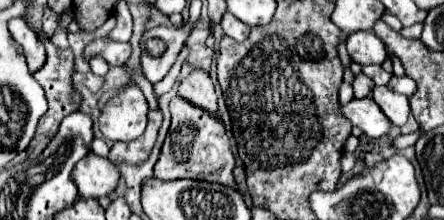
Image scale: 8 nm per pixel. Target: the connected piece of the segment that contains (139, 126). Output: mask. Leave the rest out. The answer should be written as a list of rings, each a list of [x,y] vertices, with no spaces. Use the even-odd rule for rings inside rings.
[[[130,86],[102,108],[100,130],[113,142],[134,140],[147,126],[147,113],[146,96],[138,86]]]

